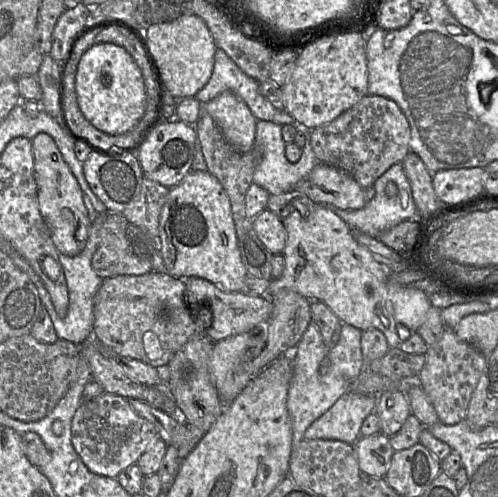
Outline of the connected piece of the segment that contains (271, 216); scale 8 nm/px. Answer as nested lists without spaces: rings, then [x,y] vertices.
[[[265,209],[252,220],[252,226],[257,237],[269,252],[273,255],[283,252],[287,232],[282,219],[270,210]]]

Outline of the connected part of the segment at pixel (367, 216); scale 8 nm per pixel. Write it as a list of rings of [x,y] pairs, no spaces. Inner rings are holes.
[[[401,162],[391,166],[375,181],[373,187],[375,190],[375,196],[361,209],[341,210],[332,206],[328,207],[331,207],[332,210],[353,229],[353,231],[360,231],[374,238],[378,238],[382,232],[400,222],[418,216],[418,210],[412,195],[412,188]],[[389,182],[395,182],[399,189],[398,195],[394,198],[389,198],[385,192],[386,185]]]

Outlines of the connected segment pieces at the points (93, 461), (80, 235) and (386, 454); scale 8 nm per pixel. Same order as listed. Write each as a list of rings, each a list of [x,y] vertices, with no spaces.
[[[107,392],[89,400],[82,400],[72,419],[72,444],[76,453],[91,472],[110,478],[117,478],[119,473],[135,464],[157,438],[156,427],[136,414],[128,399]]]
[[[39,133],[31,141],[39,211],[58,252],[68,256],[78,255],[84,249],[90,231],[88,211],[83,202],[84,193],[50,135]]]
[[[381,432],[360,436],[353,445],[361,472],[374,478],[385,477],[394,453],[390,437]]]

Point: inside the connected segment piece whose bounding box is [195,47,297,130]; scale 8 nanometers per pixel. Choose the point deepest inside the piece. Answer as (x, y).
(226, 76)

